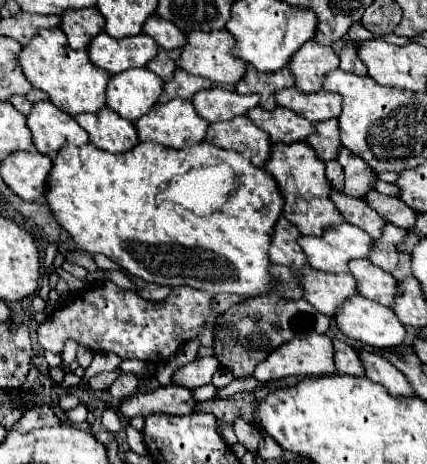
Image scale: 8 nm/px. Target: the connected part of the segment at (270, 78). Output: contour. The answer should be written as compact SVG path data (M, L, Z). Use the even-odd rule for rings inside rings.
M248 65L248 71L244 79L236 85L238 93L258 93L260 95L260 107L274 109L276 103L276 91L284 87L294 87L294 75L288 67L274 71L274 73L262 73L256 71L252 65Z

